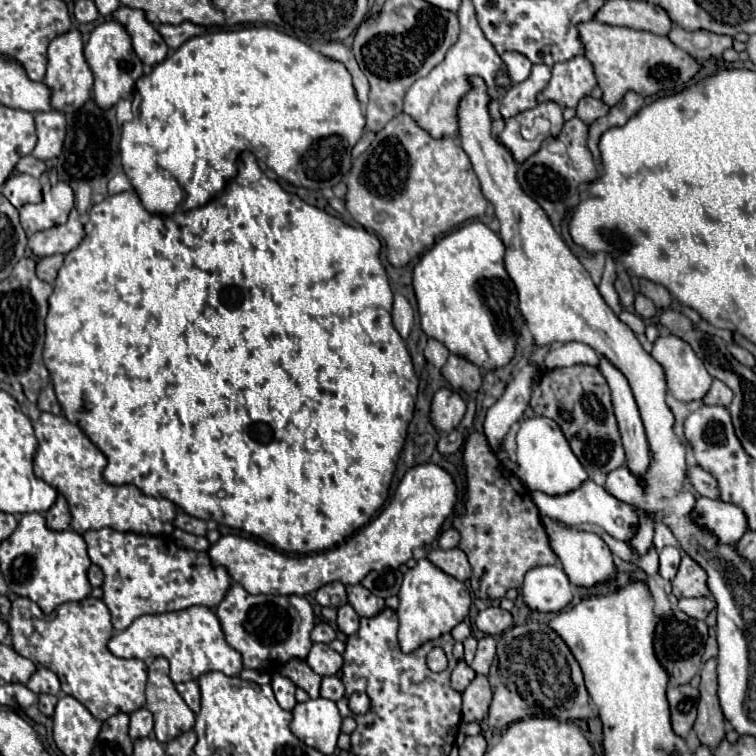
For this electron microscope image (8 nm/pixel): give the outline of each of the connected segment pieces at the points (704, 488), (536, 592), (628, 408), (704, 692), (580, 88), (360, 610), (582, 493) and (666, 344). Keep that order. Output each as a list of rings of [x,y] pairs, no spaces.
[[[687,466],[687,482],[693,490],[707,498],[717,498],[717,480],[699,466]]]
[[[537,566],[525,574],[523,600],[531,610],[559,612],[571,596],[571,582],[559,566]]]
[[[601,356],[599,370],[607,378],[607,384],[611,388],[615,418],[617,418],[617,424],[619,424],[621,442],[623,442],[625,456],[627,456],[627,464],[625,466],[637,478],[643,478],[645,472],[649,470],[649,464],[651,464],[651,450],[649,450],[649,442],[645,438],[643,422],[641,422],[641,416],[639,416],[633,392],[629,388],[629,382],[603,356]]]
[[[709,658],[703,664],[701,670],[701,700],[699,700],[699,712],[695,720],[695,732],[701,740],[701,744],[715,748],[725,738],[725,716],[721,712],[719,700],[717,700],[717,660]]]
[[[575,56],[553,66],[553,76],[547,88],[537,96],[539,102],[553,100],[561,108],[575,108],[583,96],[589,96],[597,86],[593,66],[585,56]]]
[[[361,584],[347,586],[347,600],[359,616],[375,616],[385,608],[385,602],[377,598],[373,592],[369,592],[367,588],[363,588]]]
[[[585,480],[577,490],[567,492],[563,496],[547,496],[543,492],[533,492],[533,500],[541,512],[541,516],[547,516],[551,520],[557,520],[565,526],[575,526],[575,524],[599,524],[607,534],[611,534],[617,540],[629,540],[633,536],[635,528],[631,524],[637,522],[637,512],[633,506],[617,500],[615,496],[609,496],[603,486],[597,486],[593,480]]]
[[[673,334],[659,336],[659,338],[655,340],[655,344],[653,344],[651,356],[663,366],[665,380],[667,380],[667,390],[669,390],[669,394],[675,398],[675,400],[671,400],[667,392],[667,404],[671,408],[676,422],[683,424],[685,418],[690,413],[686,407],[686,402],[689,402],[689,400],[701,400],[701,398],[705,396],[705,392],[709,390],[709,384],[713,382],[713,378],[709,376],[709,372],[705,370],[703,362],[701,362],[701,360],[697,358],[697,354],[693,352],[693,348],[691,348],[685,340],[681,340],[679,336],[673,336]]]

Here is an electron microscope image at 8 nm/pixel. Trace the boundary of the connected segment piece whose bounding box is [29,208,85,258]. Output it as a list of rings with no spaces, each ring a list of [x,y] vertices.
[[[73,208],[69,214],[69,220],[65,224],[59,224],[49,230],[33,234],[29,238],[29,248],[39,258],[51,256],[51,254],[67,254],[81,244],[83,236],[85,236],[83,224],[79,222],[79,214]]]

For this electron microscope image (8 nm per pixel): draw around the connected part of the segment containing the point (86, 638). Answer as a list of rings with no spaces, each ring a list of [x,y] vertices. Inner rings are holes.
[[[17,596],[11,602],[9,632],[13,650],[55,672],[61,690],[85,704],[95,718],[107,720],[117,712],[131,714],[145,704],[147,666],[143,660],[117,658],[107,650],[113,626],[103,600],[87,596],[79,602],[65,602],[51,614],[43,614],[33,600]]]

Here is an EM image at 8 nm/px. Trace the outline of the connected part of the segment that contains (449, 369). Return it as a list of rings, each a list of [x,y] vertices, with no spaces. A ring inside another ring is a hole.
[[[453,354],[449,356],[441,374],[455,390],[463,390],[467,394],[475,394],[481,388],[481,382],[483,382],[481,370],[475,364],[467,362],[465,358],[453,356]]]

